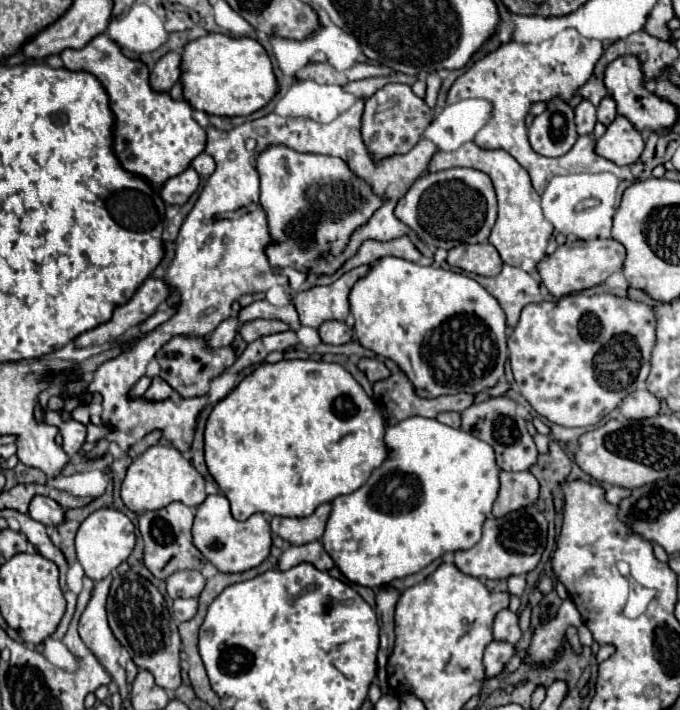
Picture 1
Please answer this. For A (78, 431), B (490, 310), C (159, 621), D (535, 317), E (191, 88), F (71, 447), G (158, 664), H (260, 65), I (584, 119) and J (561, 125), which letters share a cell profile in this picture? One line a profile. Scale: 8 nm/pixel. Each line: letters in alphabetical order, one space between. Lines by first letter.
A F
B
C G
D
E H
I
J

